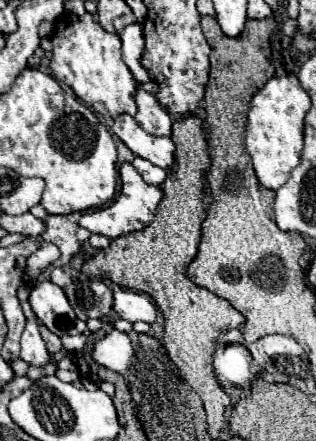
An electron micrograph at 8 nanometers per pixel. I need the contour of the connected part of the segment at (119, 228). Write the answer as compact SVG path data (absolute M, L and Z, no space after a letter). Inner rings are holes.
M124 162L120 166L120 176L122 176L122 194L120 194L120 198L108 208L102 208L102 210L96 210L96 212L84 212L80 222L78 222L80 226L88 228L94 234L102 234L106 238L118 238L118 236L130 234L134 230L142 230L144 226L148 226L152 222L154 212L156 212L156 208L162 200L162 190L158 186L152 186L152 184L144 182L142 176L136 172L136 168L128 162Z

